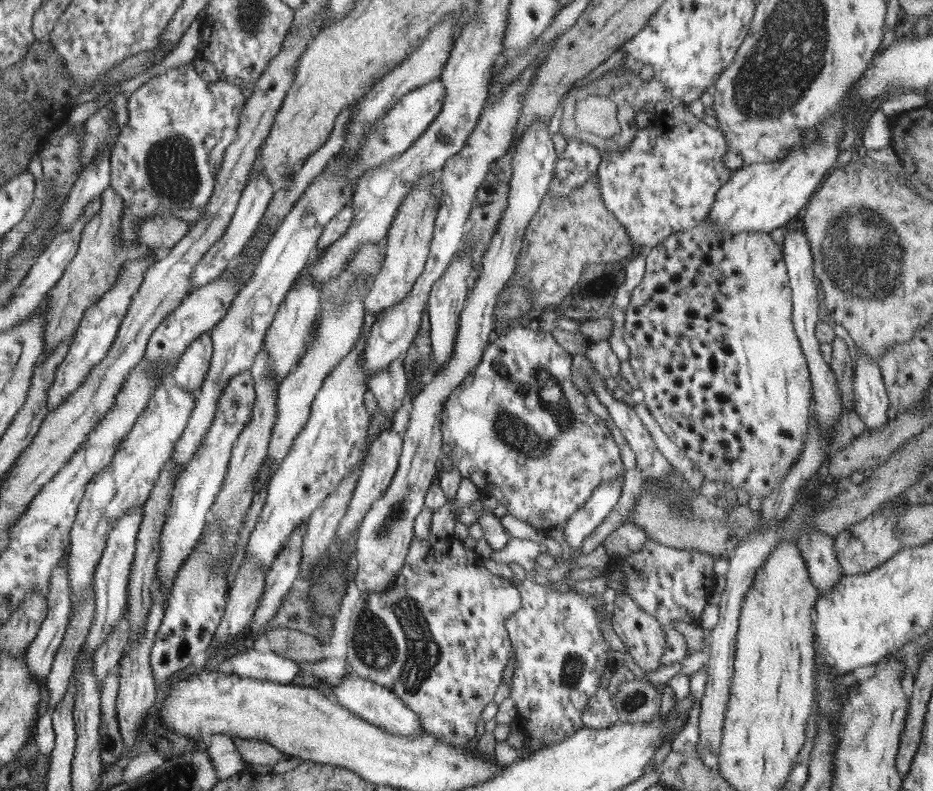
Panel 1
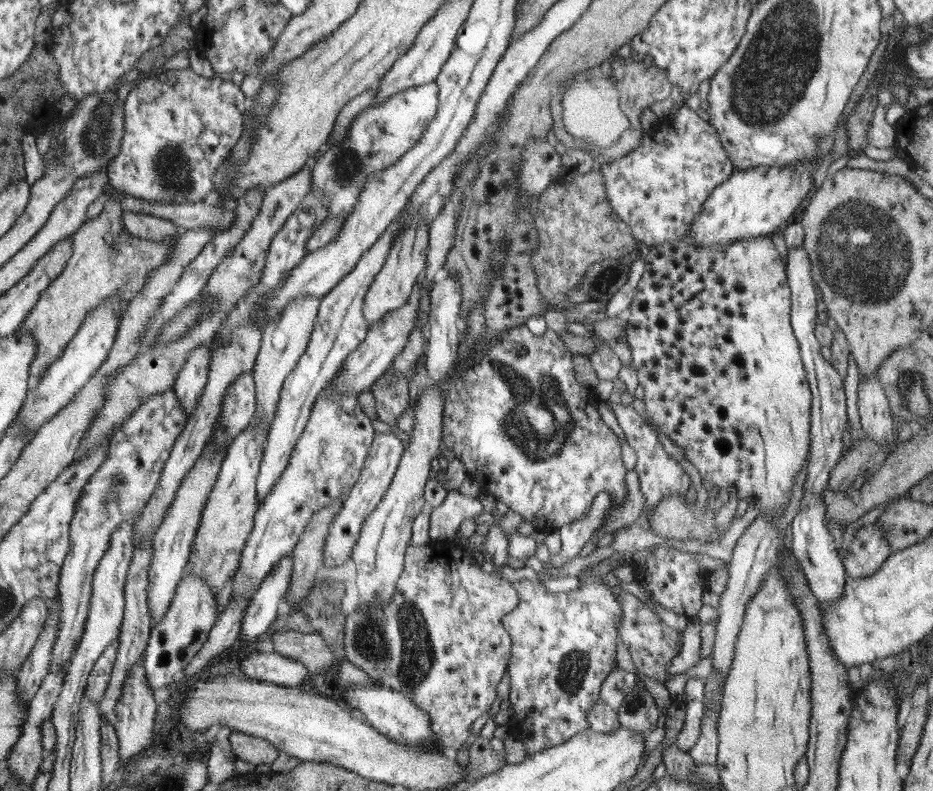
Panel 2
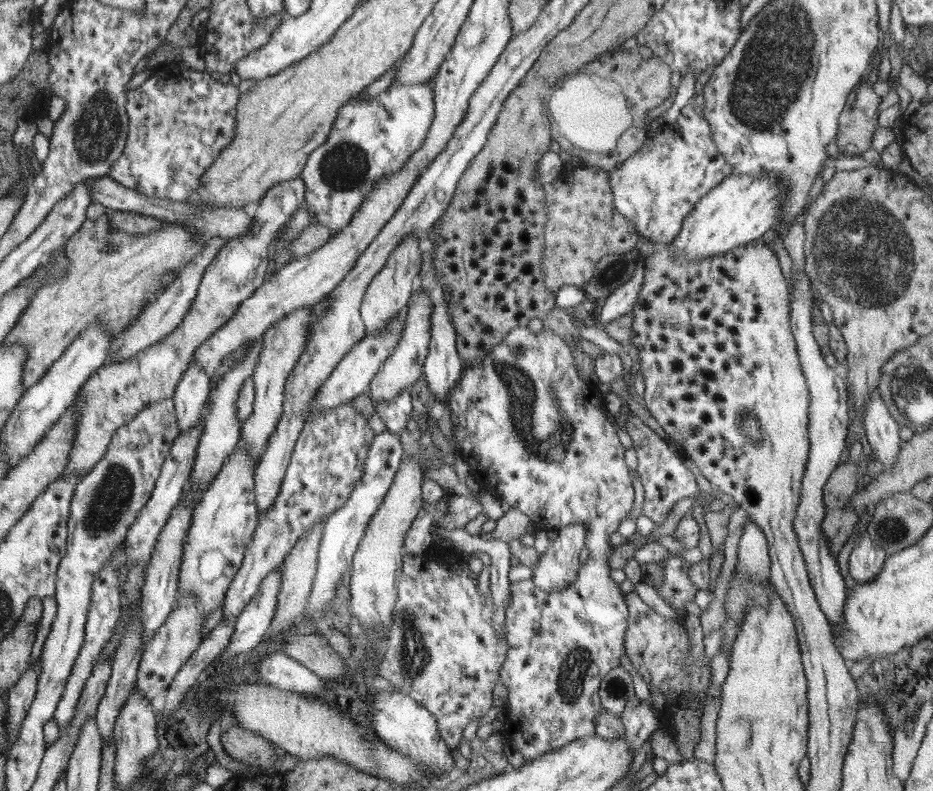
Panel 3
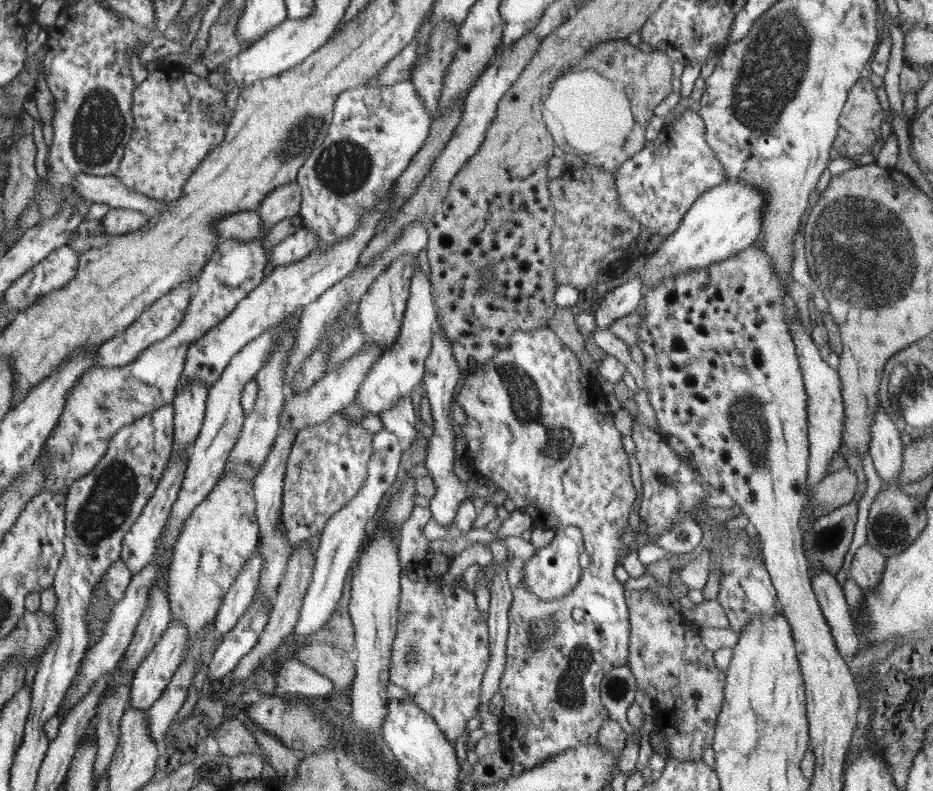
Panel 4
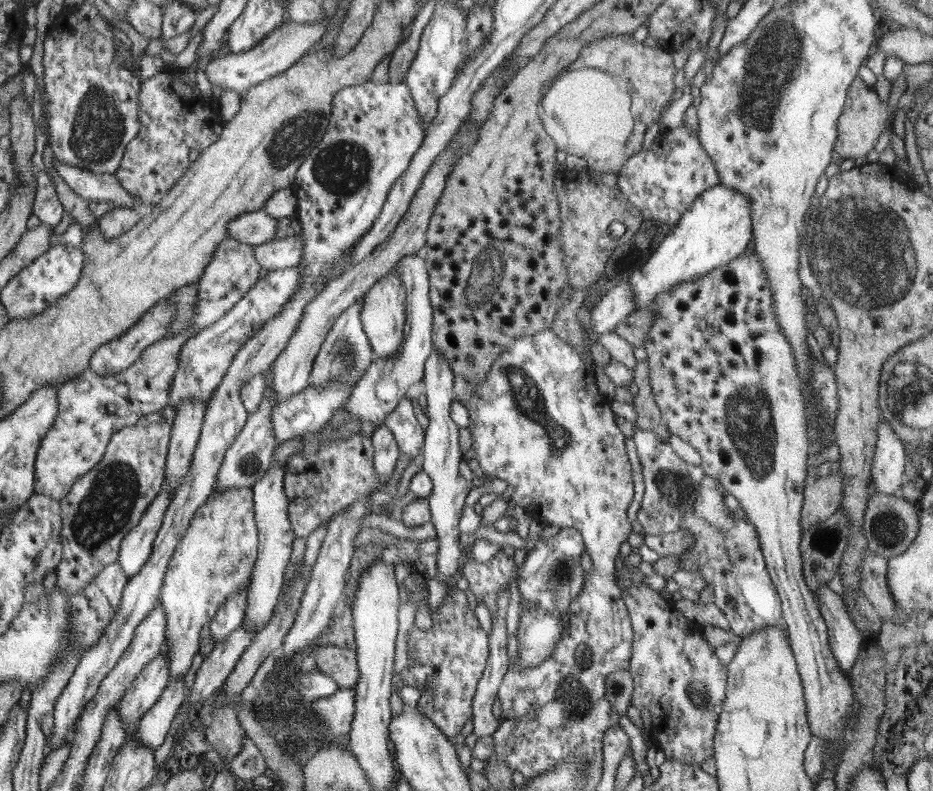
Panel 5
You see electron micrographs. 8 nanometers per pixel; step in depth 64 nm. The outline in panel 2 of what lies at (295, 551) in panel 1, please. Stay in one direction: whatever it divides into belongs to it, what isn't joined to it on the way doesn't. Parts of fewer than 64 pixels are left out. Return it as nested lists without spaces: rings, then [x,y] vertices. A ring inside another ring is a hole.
[[[292,552],[268,573],[260,584],[252,602],[244,612],[244,622],[239,639],[246,644],[256,642],[260,636],[270,634],[270,629],[282,610],[292,576]]]

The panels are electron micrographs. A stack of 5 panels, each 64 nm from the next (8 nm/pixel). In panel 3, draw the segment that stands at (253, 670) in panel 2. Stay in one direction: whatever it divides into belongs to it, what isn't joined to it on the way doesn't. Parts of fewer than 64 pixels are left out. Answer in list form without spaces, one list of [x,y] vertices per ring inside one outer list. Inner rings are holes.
[[[278,651],[262,658],[260,678],[268,685],[280,690],[292,691],[306,696],[320,696],[326,688],[327,681],[314,674],[301,662],[290,658],[286,653]]]

